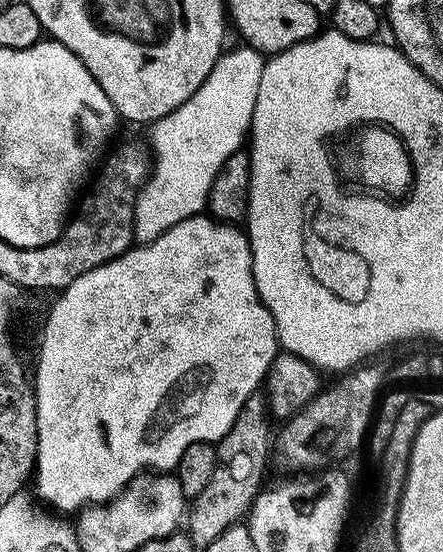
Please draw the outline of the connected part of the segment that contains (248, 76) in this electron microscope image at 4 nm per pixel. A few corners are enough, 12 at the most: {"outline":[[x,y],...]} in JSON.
{"outline":[[223,54],[155,122],[139,214],[201,216],[254,124],[265,54]]}

